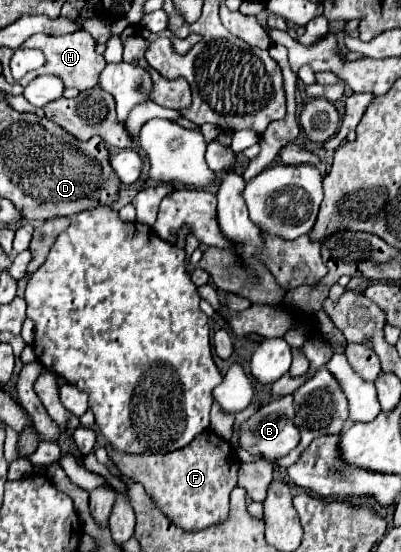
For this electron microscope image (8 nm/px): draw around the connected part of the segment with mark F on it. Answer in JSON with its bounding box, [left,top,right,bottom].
[105,430,239,530]

